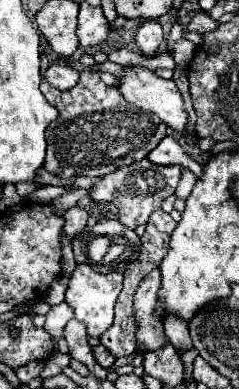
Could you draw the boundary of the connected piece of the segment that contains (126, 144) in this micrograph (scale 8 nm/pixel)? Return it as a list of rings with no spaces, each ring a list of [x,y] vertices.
[[[93,69],[81,71],[77,85],[67,91],[59,91],[43,79],[41,93],[59,111],[59,117],[47,127],[45,161],[45,167],[51,165],[51,173],[57,177],[105,177],[123,165],[145,159],[167,135],[167,125],[159,117],[131,107],[117,87],[105,85]]]

